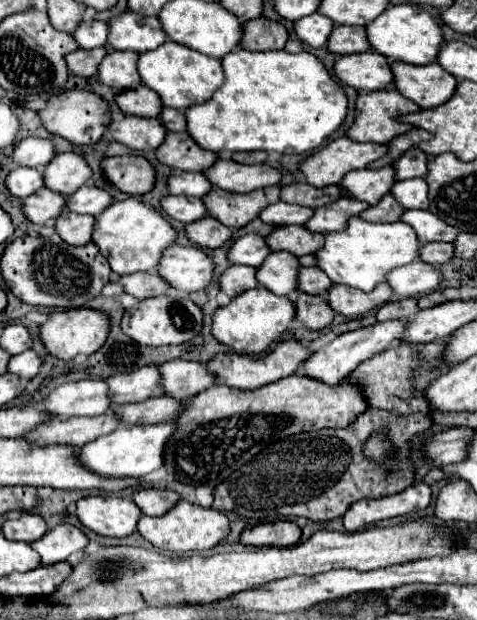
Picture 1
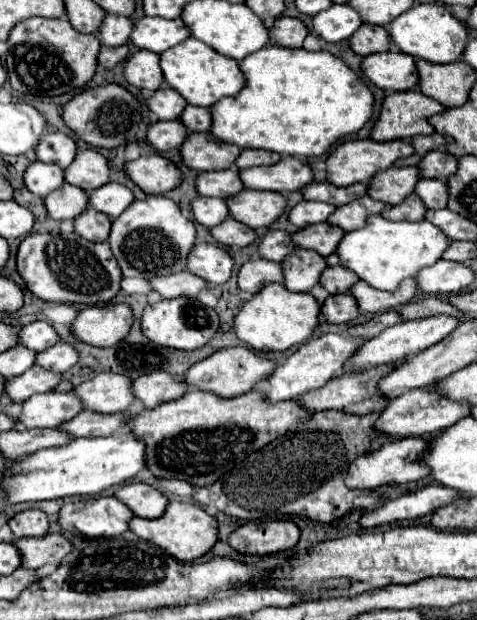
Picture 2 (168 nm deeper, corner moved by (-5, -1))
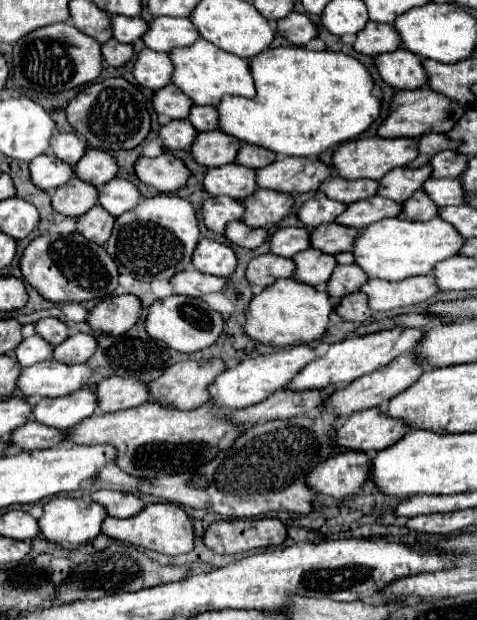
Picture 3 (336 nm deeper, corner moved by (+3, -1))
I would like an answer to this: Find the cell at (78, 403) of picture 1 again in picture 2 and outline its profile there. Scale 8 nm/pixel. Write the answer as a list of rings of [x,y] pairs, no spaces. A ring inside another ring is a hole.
[[[52,390],[44,394],[34,394],[30,400],[26,400],[22,404],[22,414],[18,416],[18,420],[24,428],[58,428],[82,410],[84,404],[72,390]]]

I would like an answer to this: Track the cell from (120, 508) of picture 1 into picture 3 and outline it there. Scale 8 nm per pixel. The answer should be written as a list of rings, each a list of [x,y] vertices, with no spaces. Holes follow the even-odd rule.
[[[52,498],[46,502],[38,526],[50,542],[74,550],[100,534],[106,516],[106,510],[96,502],[82,498]]]

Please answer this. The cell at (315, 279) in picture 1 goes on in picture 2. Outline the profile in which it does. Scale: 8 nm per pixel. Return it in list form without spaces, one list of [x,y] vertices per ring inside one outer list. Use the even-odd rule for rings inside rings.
[[[328,266],[320,276],[320,286],[324,286],[330,294],[348,292],[354,282],[358,282],[356,274],[348,274],[348,270],[340,270],[340,266],[336,268]]]

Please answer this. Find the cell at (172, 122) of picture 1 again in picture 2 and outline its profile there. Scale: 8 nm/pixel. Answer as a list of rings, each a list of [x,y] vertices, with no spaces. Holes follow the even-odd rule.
[[[186,106],[180,114],[180,122],[188,132],[208,132],[210,130],[210,110],[200,106]]]

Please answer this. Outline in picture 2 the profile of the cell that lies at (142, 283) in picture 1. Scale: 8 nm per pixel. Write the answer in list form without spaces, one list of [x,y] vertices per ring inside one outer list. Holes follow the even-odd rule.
[[[188,272],[170,274],[164,278],[152,278],[150,284],[152,284],[152,290],[158,292],[162,298],[178,298],[178,296],[194,298],[200,290],[208,288],[208,284],[204,280],[194,278]]]

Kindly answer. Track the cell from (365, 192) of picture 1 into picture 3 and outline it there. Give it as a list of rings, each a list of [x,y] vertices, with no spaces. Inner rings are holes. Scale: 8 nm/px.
[[[422,166],[422,168],[396,168],[390,170],[380,180],[380,190],[378,194],[384,198],[390,198],[394,202],[406,202],[416,190],[422,188],[422,184],[430,178],[432,166]]]

